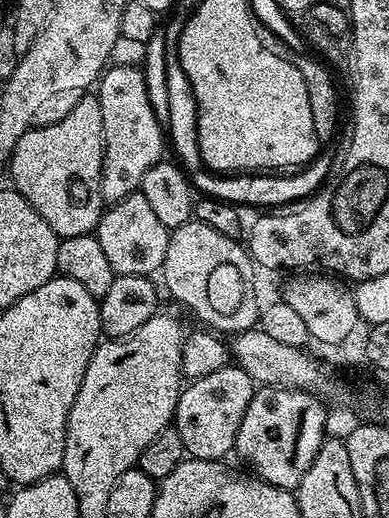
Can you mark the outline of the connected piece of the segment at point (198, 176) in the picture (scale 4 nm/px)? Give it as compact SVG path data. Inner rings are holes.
M320 153L311 160L310 163L292 170L290 173L283 173L279 177L265 177L263 174L253 178L244 178L239 173L216 173L210 169L205 169L202 157L195 159L195 155L187 155L187 163L182 166L186 171L191 186L196 192L213 199L224 199L227 203L244 205L248 203L255 209L278 209L286 203L298 204L308 197L316 194L319 188L326 184L333 171L331 159L326 153Z

